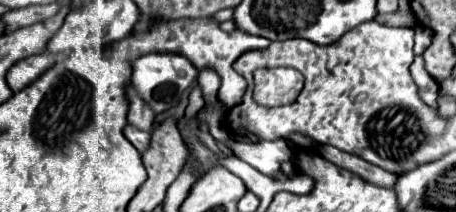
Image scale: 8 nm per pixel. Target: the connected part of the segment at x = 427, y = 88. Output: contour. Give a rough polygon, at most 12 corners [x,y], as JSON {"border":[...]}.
{"border":[[415,56],[411,76],[419,88],[419,98],[437,110],[439,84]]}

